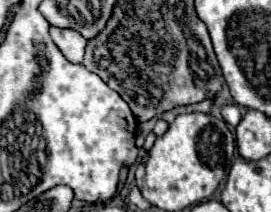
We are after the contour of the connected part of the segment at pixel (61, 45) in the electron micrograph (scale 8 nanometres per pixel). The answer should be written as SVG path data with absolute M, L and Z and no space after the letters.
M52 25L50 37L70 63L82 63L84 49L88 43L88 39L82 37L82 33L78 33L76 29L60 29L60 27Z

